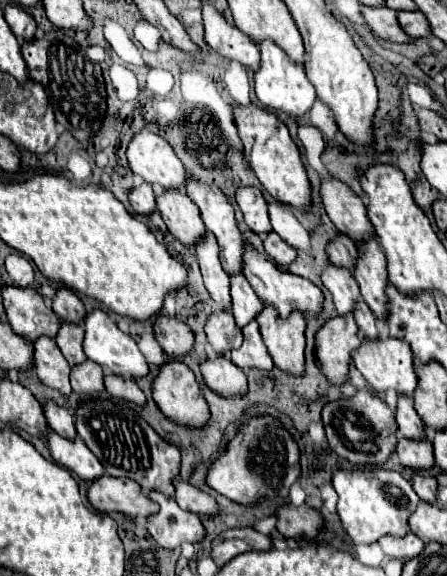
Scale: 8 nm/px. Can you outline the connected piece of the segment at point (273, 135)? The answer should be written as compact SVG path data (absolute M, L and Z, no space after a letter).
M256 105L234 107L234 123L238 127L238 135L244 143L244 155L254 169L256 177L264 185L264 189L284 205L296 207L300 211L310 211L312 207L312 187L300 159L300 151L292 141L288 127L270 111L260 109Z

